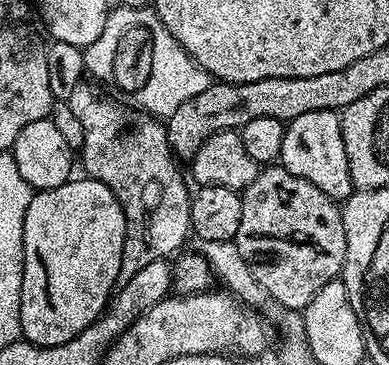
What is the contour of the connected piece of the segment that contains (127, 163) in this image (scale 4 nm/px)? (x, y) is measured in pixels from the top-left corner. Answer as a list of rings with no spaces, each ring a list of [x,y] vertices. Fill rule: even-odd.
[[[85,81],[74,89],[69,97],[70,109],[74,109],[74,117],[78,117],[79,123],[84,130],[84,171],[83,174],[89,179],[102,181],[114,193],[114,197],[122,205],[122,213],[126,217],[126,241],[122,249],[122,265],[118,273],[118,284],[130,281],[134,273],[139,273],[150,261],[168,259],[175,256],[181,250],[184,238],[190,235],[192,226],[192,201],[190,190],[184,184],[180,171],[176,168],[177,156],[172,153],[172,146],[168,143],[168,128],[163,122],[152,117],[143,117],[132,127],[129,135],[120,135],[124,127],[124,111],[116,103],[108,99],[99,99],[92,92],[91,82]]]

